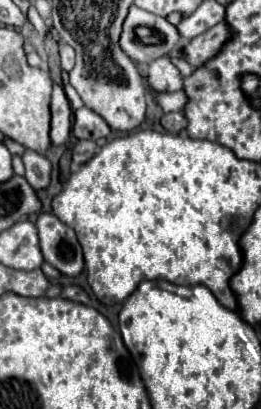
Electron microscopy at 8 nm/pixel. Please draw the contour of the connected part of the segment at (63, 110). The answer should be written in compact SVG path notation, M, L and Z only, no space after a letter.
M54 85L50 109L52 109L52 131L50 131L52 145L62 145L70 137L72 129L72 109L62 85Z

